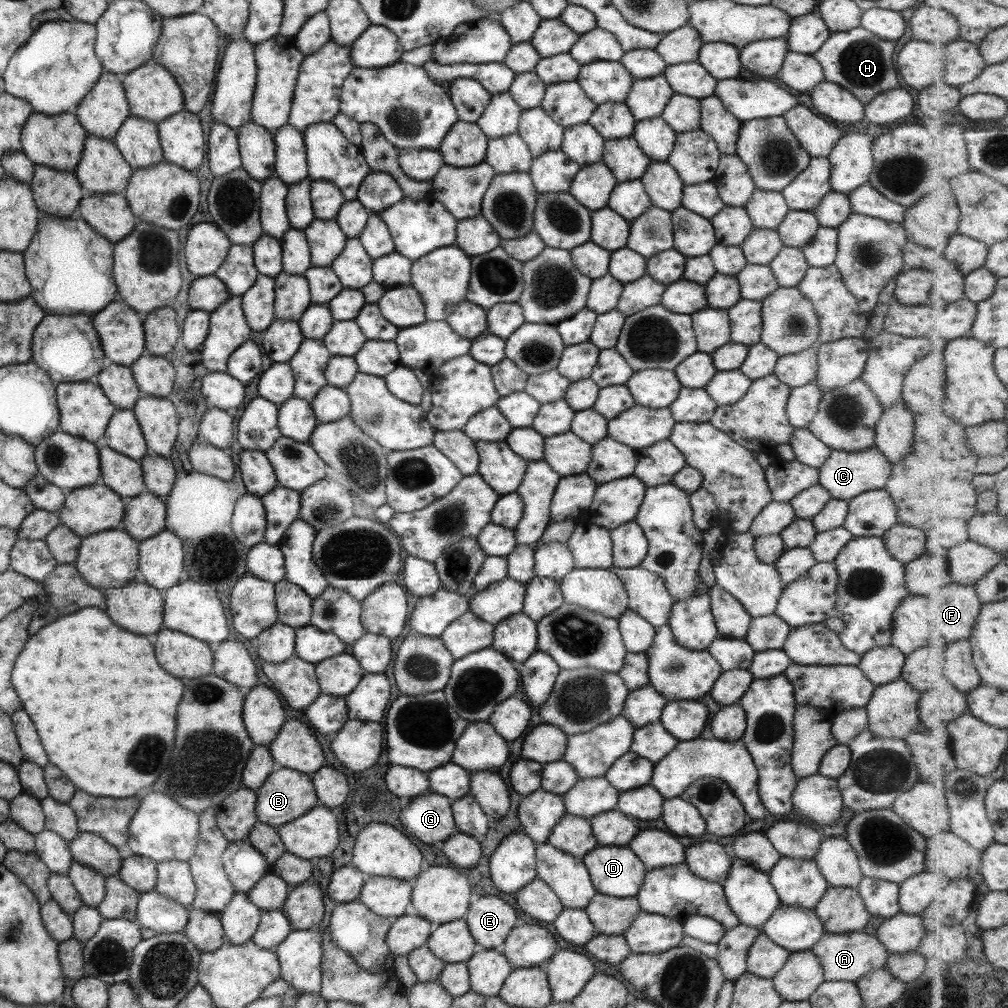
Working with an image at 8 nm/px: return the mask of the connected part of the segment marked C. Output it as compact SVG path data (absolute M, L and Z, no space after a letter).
M873 446L862 452L842 452L830 450L829 457L818 469L818 484L830 498L849 501L851 498L869 490L884 489L889 478L891 465Z

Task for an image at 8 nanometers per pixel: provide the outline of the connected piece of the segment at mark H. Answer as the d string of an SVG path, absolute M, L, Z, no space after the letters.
M864 28L830 33L811 56L821 65L825 82L842 87L866 105L876 94L895 89L901 81L894 66L895 42L885 42Z

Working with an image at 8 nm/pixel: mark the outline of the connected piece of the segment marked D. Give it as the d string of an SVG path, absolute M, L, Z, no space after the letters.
M597 845L581 858L595 892L633 898L641 889L646 868L627 846Z

